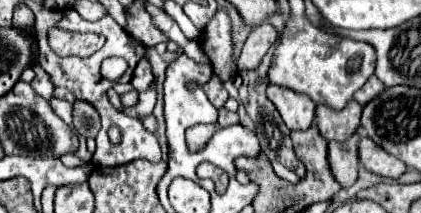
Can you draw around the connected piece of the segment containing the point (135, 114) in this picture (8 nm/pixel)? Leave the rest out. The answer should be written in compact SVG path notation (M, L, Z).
M154 77L154 81L152 81L152 85L150 85L146 91L140 93L138 105L125 107L123 113L130 117L140 119L140 115L152 113L154 105L156 105L156 77Z

